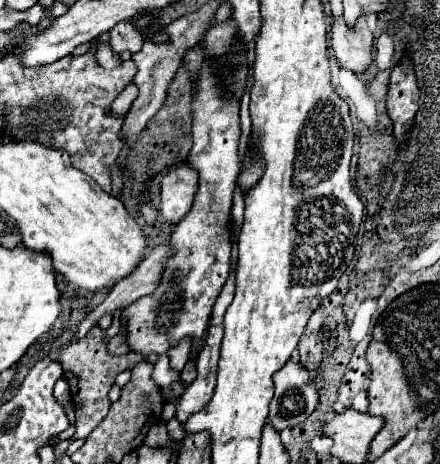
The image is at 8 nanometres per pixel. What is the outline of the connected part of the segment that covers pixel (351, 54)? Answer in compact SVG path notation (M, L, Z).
M333 18L331 44L337 62L355 74L365 72L373 62L373 34L365 20L359 20L353 28L349 28L343 20Z

